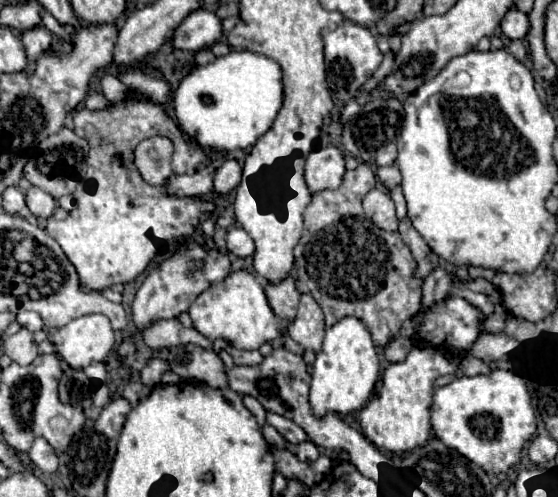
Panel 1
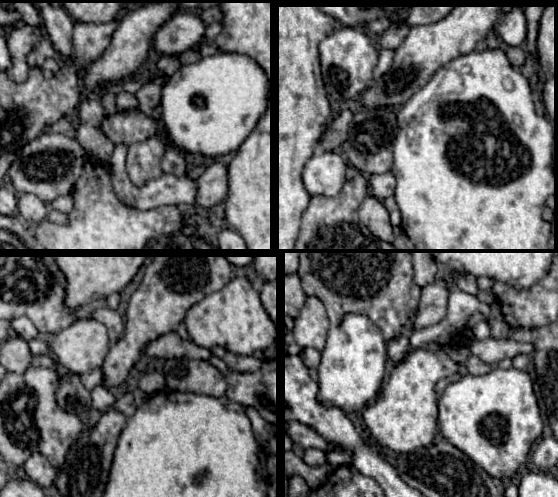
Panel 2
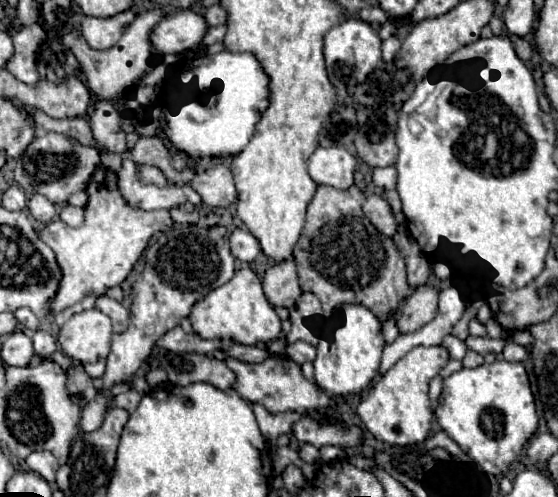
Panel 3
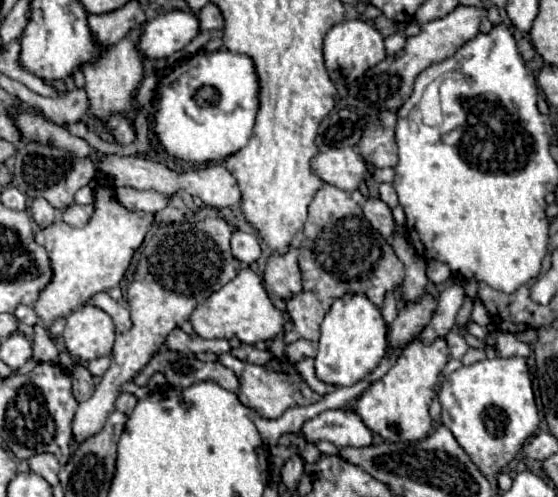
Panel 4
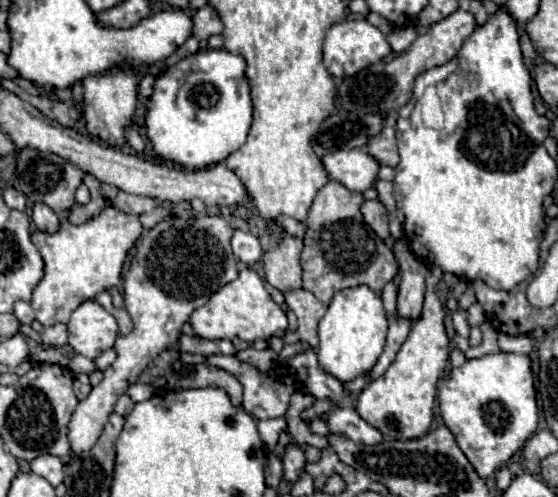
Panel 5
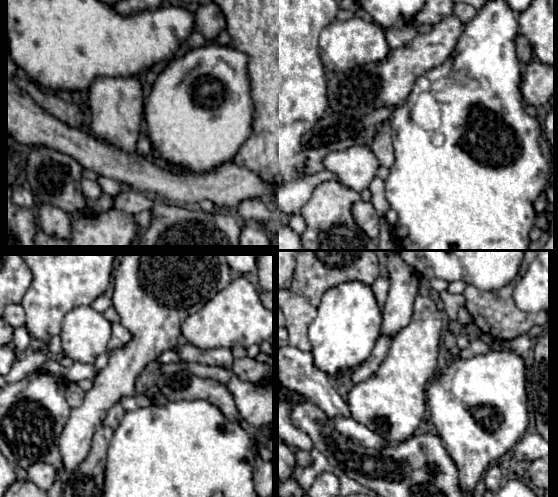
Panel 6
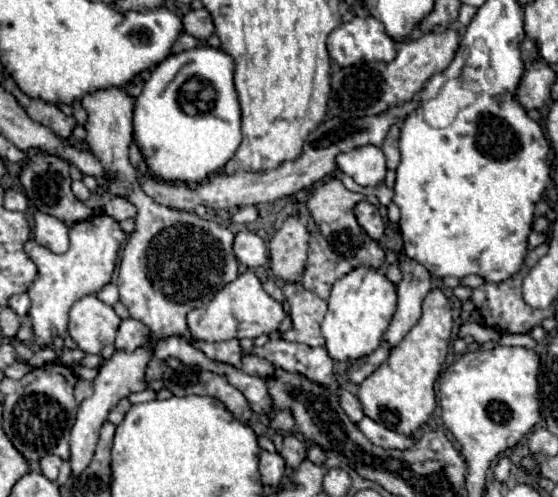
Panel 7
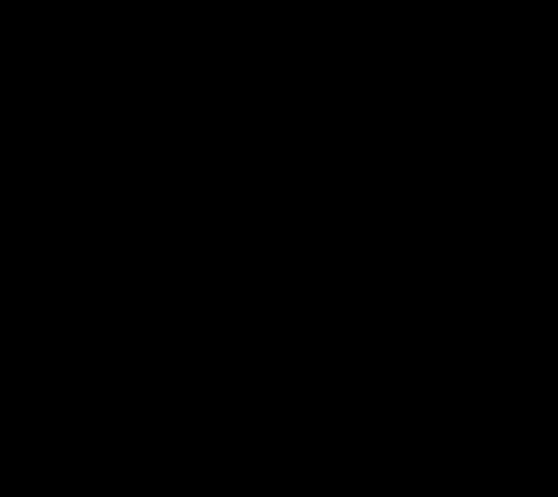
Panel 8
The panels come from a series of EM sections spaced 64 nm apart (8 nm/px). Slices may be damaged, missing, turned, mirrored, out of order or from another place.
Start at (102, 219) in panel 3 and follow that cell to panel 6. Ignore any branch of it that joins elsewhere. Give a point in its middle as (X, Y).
(75, 275)

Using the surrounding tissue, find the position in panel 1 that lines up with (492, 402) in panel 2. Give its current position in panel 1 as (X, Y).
(487, 398)

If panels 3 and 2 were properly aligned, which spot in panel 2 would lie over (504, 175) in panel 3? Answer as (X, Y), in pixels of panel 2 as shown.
(500, 182)

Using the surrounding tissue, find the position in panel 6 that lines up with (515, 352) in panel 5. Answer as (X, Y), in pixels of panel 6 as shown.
(505, 355)

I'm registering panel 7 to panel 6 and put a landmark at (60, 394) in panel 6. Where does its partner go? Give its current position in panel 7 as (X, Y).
(67, 387)

